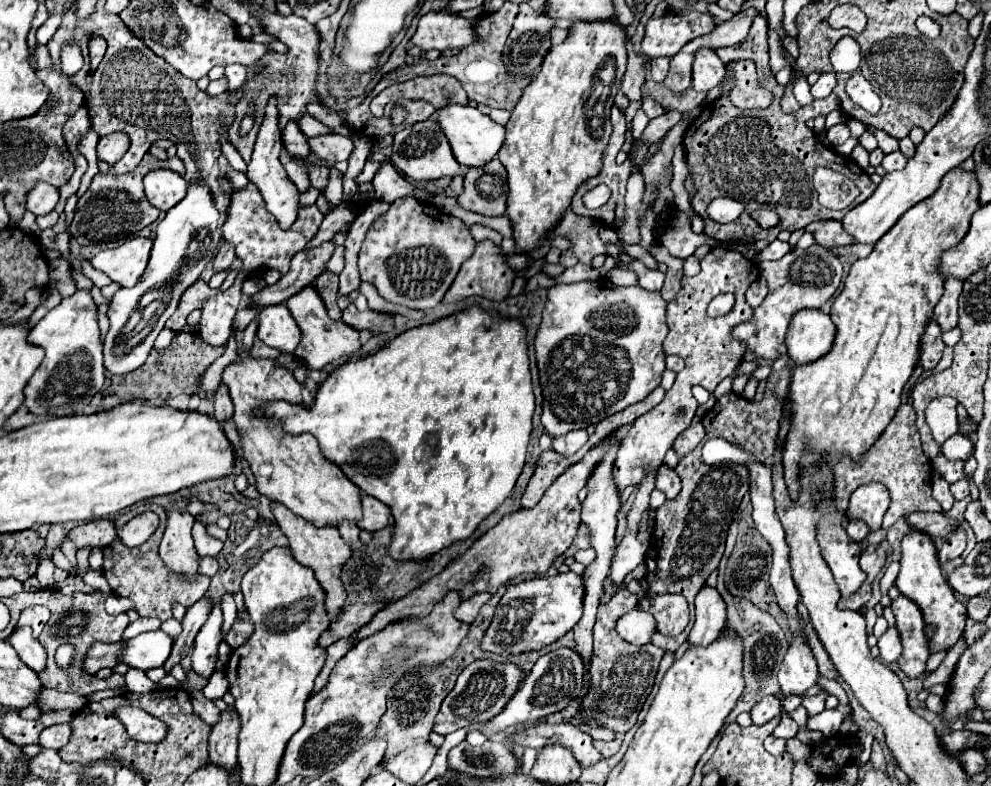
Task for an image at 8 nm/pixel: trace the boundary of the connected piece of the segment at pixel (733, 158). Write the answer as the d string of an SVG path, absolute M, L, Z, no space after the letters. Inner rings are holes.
M757 16L753 20L753 26L747 34L747 38L731 48L717 50L717 56L729 64L741 58L749 58L757 62L757 76L759 84L773 92L773 104L765 110L739 110L731 104L731 100L721 96L719 100L705 104L703 112L691 122L683 136L685 146L685 158L693 174L693 186L695 196L691 198L693 210L701 218L709 218L707 206L711 200L719 196L729 196L733 200L739 200L745 204L745 210L741 216L733 222L719 224L711 220L711 226L705 228L705 232L717 240L767 240L773 242L781 228L795 230L805 228L807 224L815 220L835 218L841 220L845 212L833 212L819 204L813 190L813 172L817 166L825 166L831 170L841 170L841 174L849 176L857 188L861 190L855 204L861 204L867 200L873 190L877 188L873 180L849 158L839 156L837 152L823 146L813 130L805 126L807 118L815 118L819 114L829 114L833 108L837 108L839 98L835 94L829 94L825 100L813 100L813 104L807 104L799 108L795 114L783 114L779 108L779 98L783 94L783 86L775 82L775 76L769 70L769 52L767 52L767 20ZM757 210L773 210L779 214L779 224L773 228L761 228L749 214Z

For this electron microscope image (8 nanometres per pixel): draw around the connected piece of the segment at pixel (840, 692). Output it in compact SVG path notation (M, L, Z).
M823 676L821 678L821 687L828 691L829 694L838 698L841 705L849 705L849 699L842 686L836 680L830 680Z

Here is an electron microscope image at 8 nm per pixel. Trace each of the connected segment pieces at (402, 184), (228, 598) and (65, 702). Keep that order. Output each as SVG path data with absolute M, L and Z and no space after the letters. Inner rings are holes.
M389 160L381 162L381 166L373 178L373 188L375 188L377 200L385 200L385 202L393 202L403 196L413 196L417 200L421 198L427 202L431 196L431 192L427 188L417 188L411 182L407 182L405 178L401 178Z
M226 593L223 595L221 600L221 608L223 612L222 640L225 640L225 634L227 634L230 630L237 617L236 604L232 594Z
M43 688L43 690L39 692L39 704L37 704L37 706L41 708L41 712L66 708L79 711L87 702L87 698L79 694L55 692L55 690Z

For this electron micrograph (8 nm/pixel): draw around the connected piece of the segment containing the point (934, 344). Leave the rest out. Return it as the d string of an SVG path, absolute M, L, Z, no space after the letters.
M929 320L929 324L925 326L925 332L921 336L921 358L919 360L923 364L923 370L935 368L943 356L943 350L945 350L943 332L935 320Z

